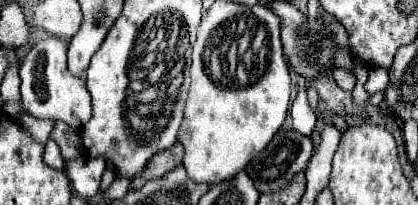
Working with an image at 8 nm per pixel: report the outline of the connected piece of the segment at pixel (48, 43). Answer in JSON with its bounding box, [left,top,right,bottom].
[19,37,93,129]

